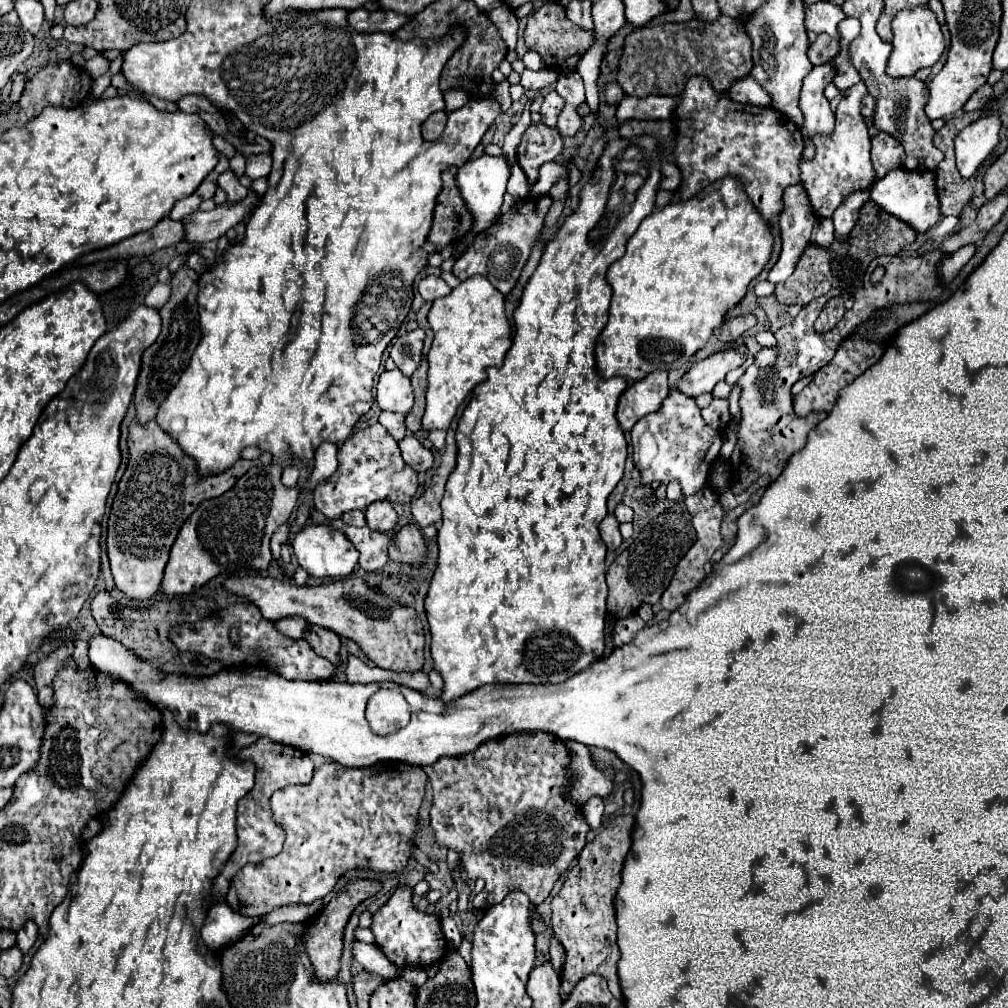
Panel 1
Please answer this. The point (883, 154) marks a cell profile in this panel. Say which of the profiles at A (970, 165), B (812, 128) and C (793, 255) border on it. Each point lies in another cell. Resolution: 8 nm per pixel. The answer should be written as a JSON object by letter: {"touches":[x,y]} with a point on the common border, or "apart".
{"A":"apart","B":"apart","C":"apart"}

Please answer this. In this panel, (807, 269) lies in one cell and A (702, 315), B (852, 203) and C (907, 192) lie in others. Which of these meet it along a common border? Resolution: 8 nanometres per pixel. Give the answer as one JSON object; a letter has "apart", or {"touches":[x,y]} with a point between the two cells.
{"A":"apart","B":{"touches":[854,227]},"C":{"touches":[894,215]}}

